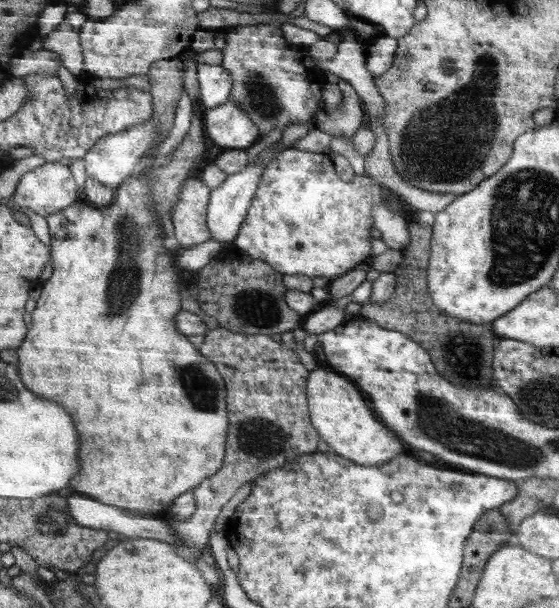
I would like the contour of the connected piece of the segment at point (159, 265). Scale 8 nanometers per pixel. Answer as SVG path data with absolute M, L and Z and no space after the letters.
M194 109L190 129L182 143L172 152L171 158L165 164L153 167L148 175L139 174L125 181L115 189L114 199L109 206L101 208L81 199L66 209L45 217L51 234L52 275L41 283L40 298L35 309L30 313L30 337L26 337L26 343L20 344L16 349L18 373L26 383L26 387L34 389L34 393L38 393L40 397L66 405L74 421L78 421L78 435L82 437L82 473L78 473L74 481L70 481L74 493L76 491L78 494L84 493L100 503L128 509L130 513L138 513L142 516L162 515L178 496L197 488L207 477L220 471L225 461L225 448L228 447L229 410L225 380L217 365L214 365L214 362L211 362L200 349L196 349L188 336L178 329L176 318L182 311L180 289L186 286L182 285L180 273L183 271L179 265L176 265L172 253L164 247L164 239L162 239L164 226L160 225L162 217L171 217L173 208L177 207L177 201L181 199L180 193L184 182L188 177L192 178L194 169L204 161L206 149L208 145L202 129L200 111Z

